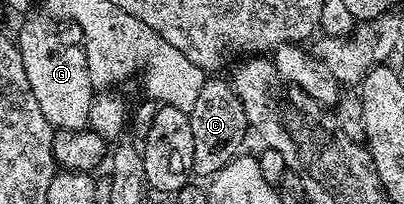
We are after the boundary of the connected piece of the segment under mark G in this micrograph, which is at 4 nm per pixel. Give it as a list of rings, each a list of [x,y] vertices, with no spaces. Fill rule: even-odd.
[[[35,18],[19,30],[17,45],[29,76],[29,88],[41,104],[41,113],[49,124],[61,130],[85,130],[90,123],[91,101],[96,87],[91,80],[87,51],[71,34],[62,34],[50,21]],[[48,22],[48,23],[47,23]]]

